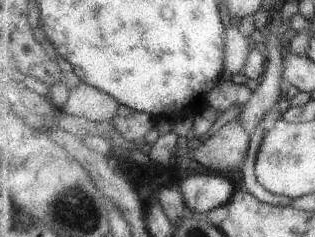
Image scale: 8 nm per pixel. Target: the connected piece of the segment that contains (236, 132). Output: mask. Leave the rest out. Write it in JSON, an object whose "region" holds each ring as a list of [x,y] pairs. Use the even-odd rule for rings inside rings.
{"region":[[[239,120],[223,125],[216,133],[204,140],[198,149],[193,150],[191,158],[200,162],[203,166],[222,175],[233,175],[233,172],[242,170],[245,155],[248,153],[252,141],[252,134],[245,128]]]}

